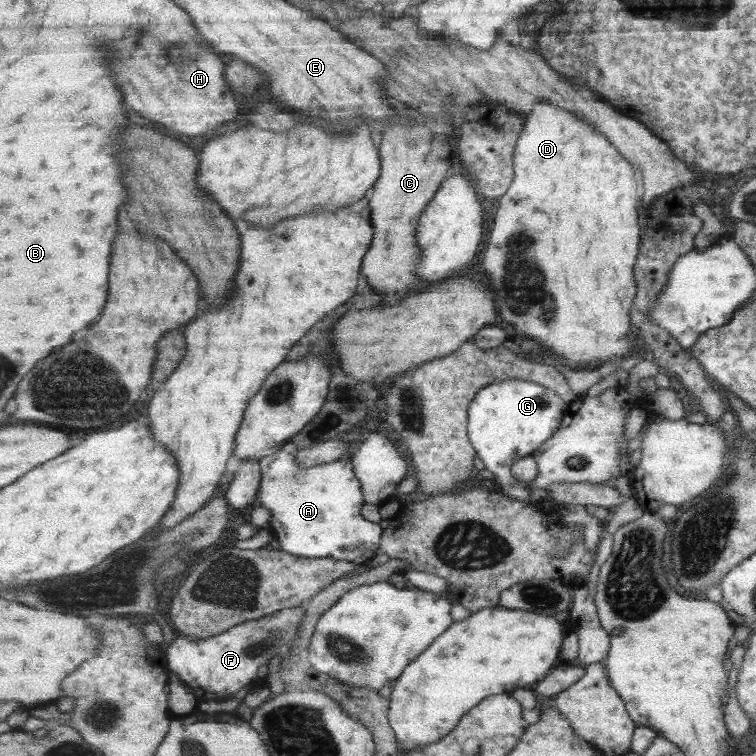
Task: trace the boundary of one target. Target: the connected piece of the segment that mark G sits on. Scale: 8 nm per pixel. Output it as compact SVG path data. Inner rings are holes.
M508 378L489 384L474 396L467 411L467 436L471 444L474 445L477 458L484 464L484 468L494 476L491 480L495 482L495 485L500 488L503 494L524 503L528 502L532 486L527 487L515 480L514 475L510 472L510 466L515 459L530 455L555 432L566 406L567 403L563 402L559 395L555 394L550 388L518 378Z

